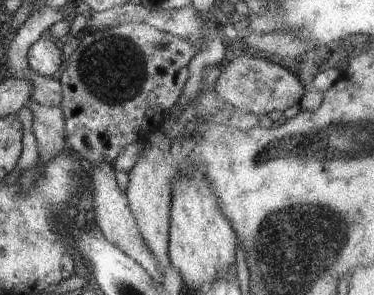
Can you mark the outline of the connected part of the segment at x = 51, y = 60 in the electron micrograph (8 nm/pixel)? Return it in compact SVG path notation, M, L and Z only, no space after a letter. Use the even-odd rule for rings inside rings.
M37 38L27 50L29 68L43 77L50 77L64 65L66 52L46 38Z

